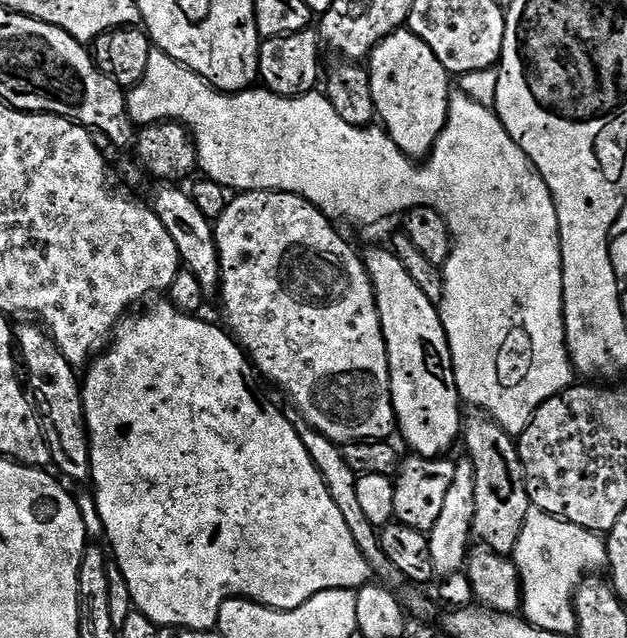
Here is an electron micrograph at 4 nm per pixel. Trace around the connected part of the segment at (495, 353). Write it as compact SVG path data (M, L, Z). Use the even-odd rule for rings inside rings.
M153 49L149 53L149 66L145 69L145 77L136 87L127 91L127 108L131 114L131 120L136 125L149 123L181 123L190 131L191 136L197 141L202 140L202 135L223 135L223 152L219 155L219 172L217 178L219 184L235 193L245 191L284 191L299 195L332 221L348 219L351 223L379 223L390 215L402 216L413 210L414 207L428 207L443 216L447 222L447 228L451 233L451 255L442 266L443 272L443 299L437 304L439 316L443 322L443 328L447 334L447 340L451 346L451 360L455 370L455 380L459 390L459 398L468 408L478 409L482 414L490 415L500 427L508 429L522 429L533 421L537 409L541 408L550 398L557 397L567 387L572 386L577 372L571 365L571 358L567 352L567 338L565 337L565 321L563 320L563 262L561 261L561 249L559 248L559 226L557 225L557 209L553 197L549 193L549 185L541 177L541 173L529 161L529 157L515 144L513 137L505 129L499 116L490 106L478 103L467 95L452 94L451 104L447 110L447 124L441 129L441 137L437 139L422 165L417 165L416 160L411 159L387 136L382 126L354 127L349 121L341 121L337 117L337 109L327 100L326 94L308 93L295 95L286 99L284 95L278 95L266 89L252 89L238 93L227 93L211 87L193 69L186 67L184 63L173 61L169 53Z

